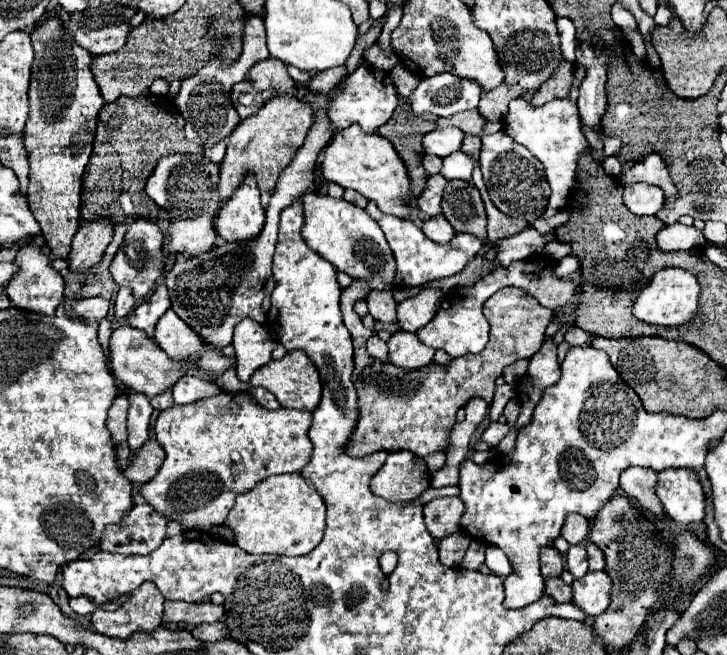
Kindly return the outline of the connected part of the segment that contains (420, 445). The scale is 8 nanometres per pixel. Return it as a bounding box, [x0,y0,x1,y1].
[340,280,552,458]

